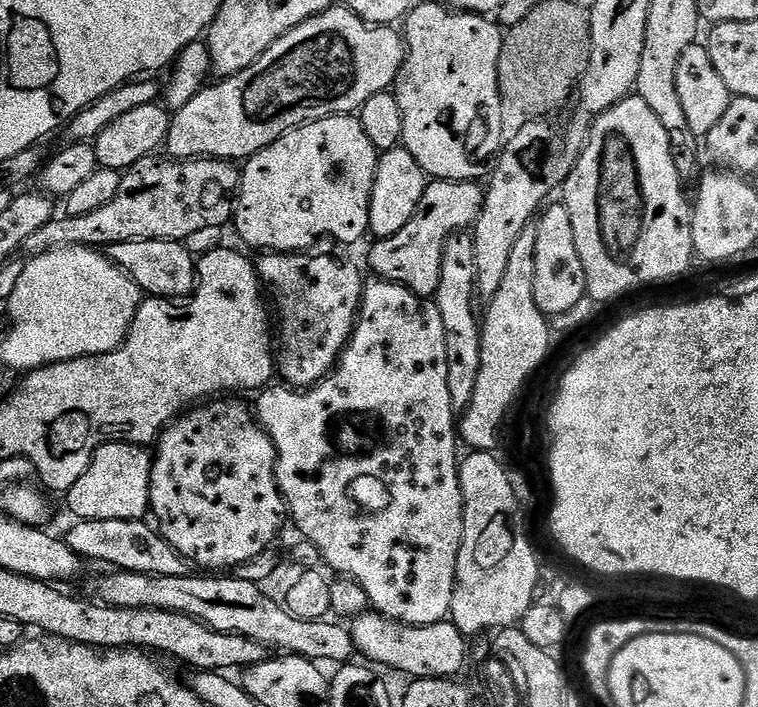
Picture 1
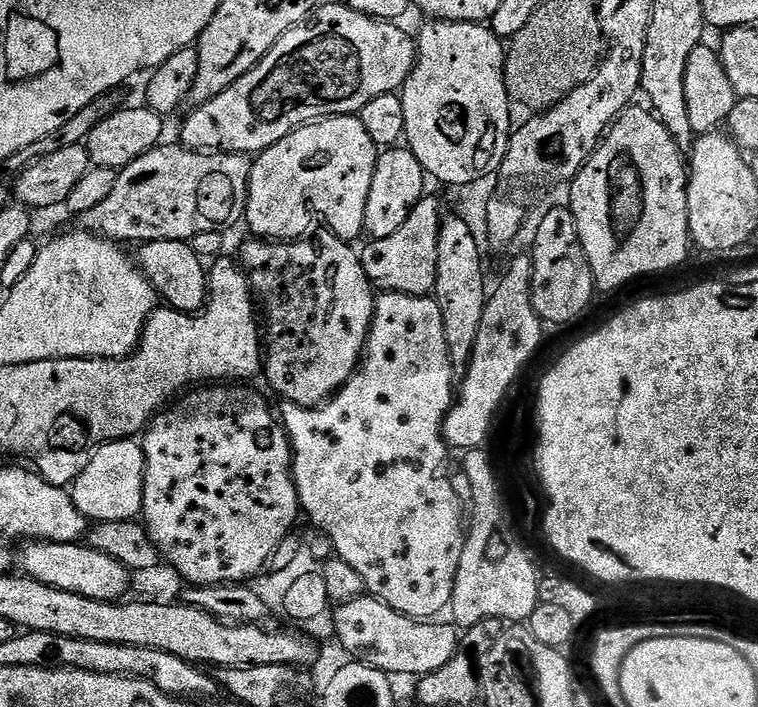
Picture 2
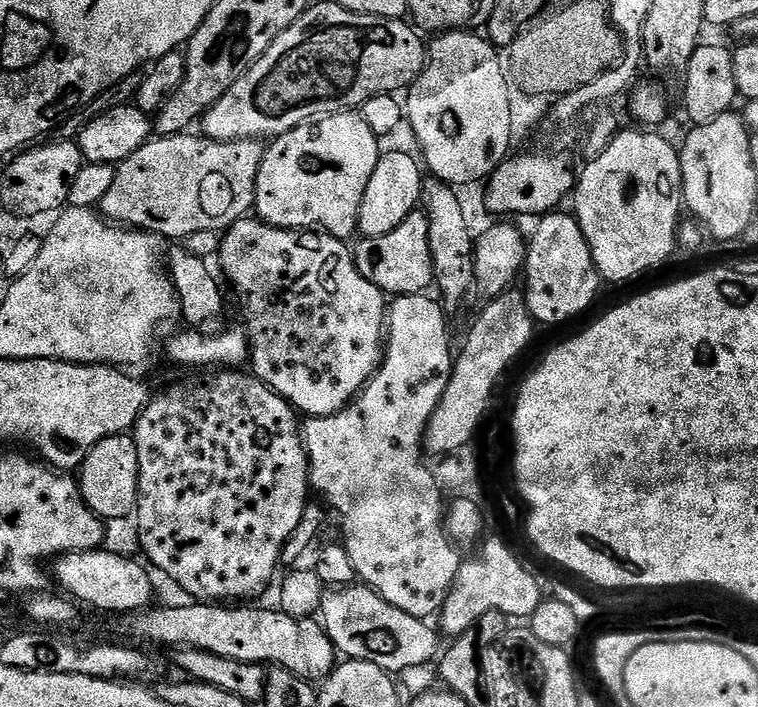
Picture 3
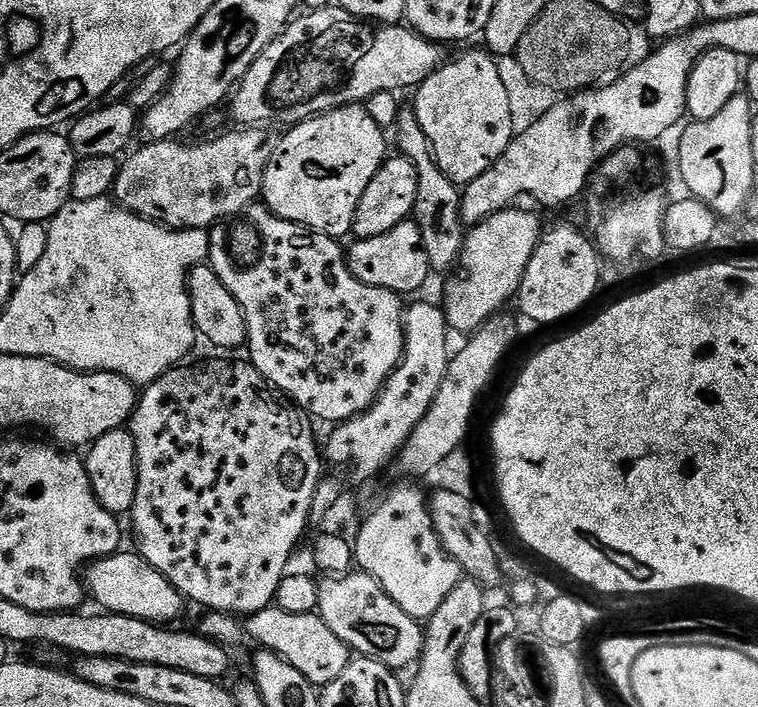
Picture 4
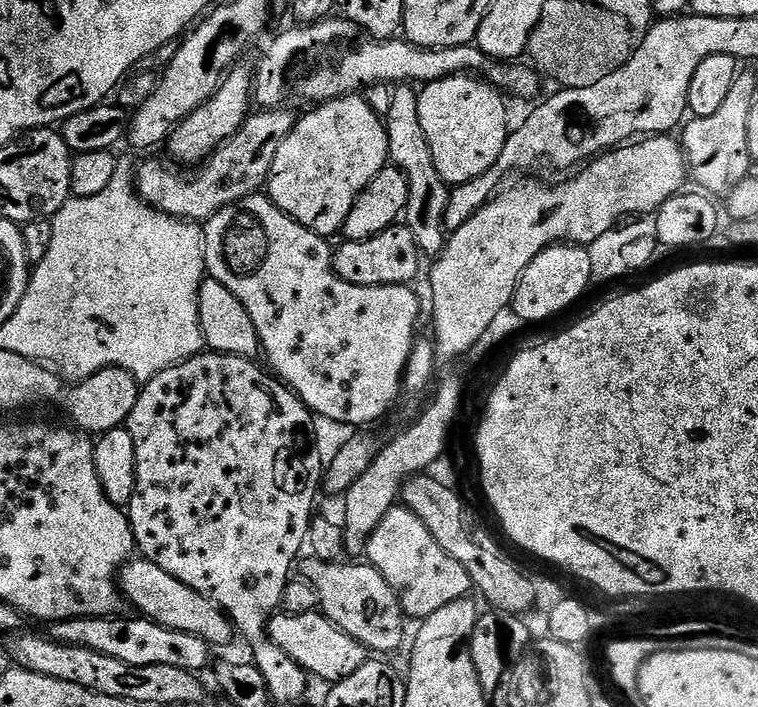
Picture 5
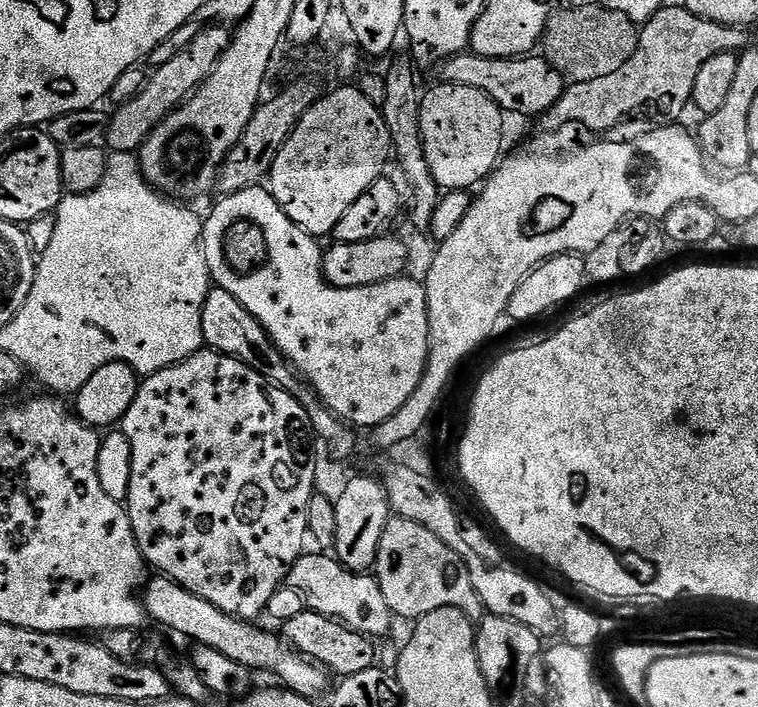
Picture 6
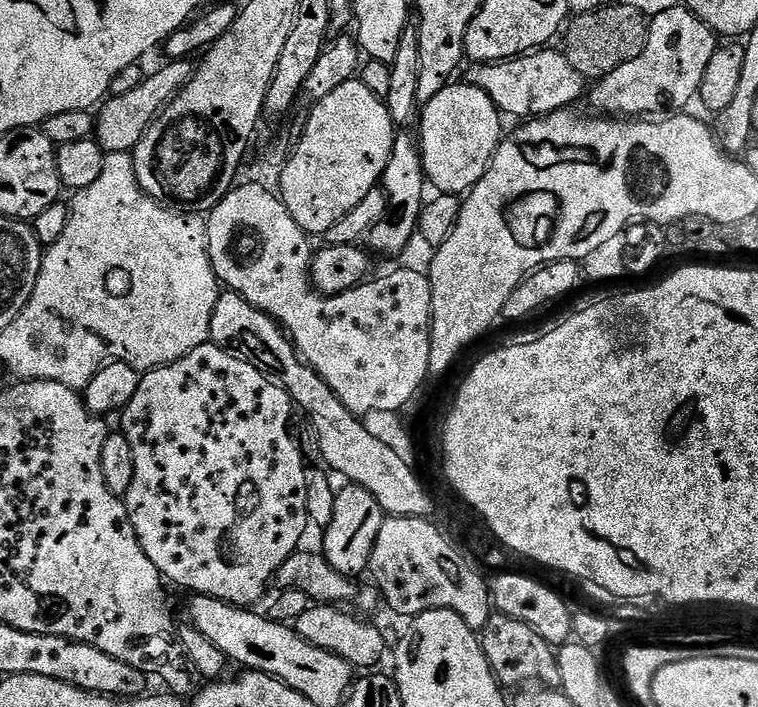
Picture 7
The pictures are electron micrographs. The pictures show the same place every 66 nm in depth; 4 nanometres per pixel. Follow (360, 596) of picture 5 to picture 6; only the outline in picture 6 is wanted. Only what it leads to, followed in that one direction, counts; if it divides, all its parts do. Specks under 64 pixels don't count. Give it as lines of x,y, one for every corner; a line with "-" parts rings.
320,550
310,552
301,554
294,562
288,572
287,587
297,588
311,611
338,620
347,628
353,628
369,638
386,635
392,628
394,617
390,606
386,606
386,594
382,594
382,586
375,575
351,572
335,555

